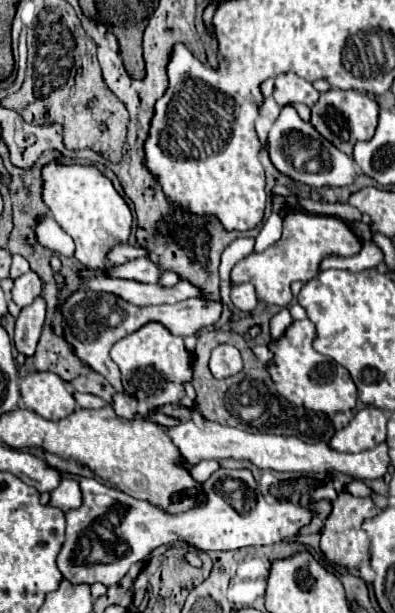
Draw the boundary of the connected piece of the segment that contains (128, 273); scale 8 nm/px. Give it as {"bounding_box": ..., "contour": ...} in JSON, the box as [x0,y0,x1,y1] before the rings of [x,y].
{"bounding_box":[109,258,161,284],"contour":[[[137,258],[123,266],[115,266],[109,274],[117,276],[117,278],[129,278],[129,280],[147,284],[147,282],[159,282],[161,268],[155,262],[151,262],[149,258]]]}

